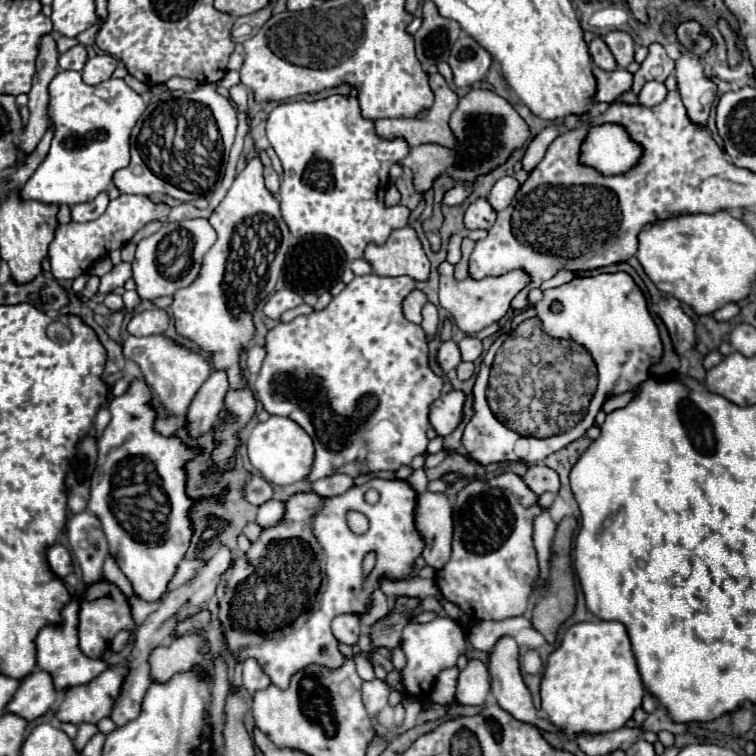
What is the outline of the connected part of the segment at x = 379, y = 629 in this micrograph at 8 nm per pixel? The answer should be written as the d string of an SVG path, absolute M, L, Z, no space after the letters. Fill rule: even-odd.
M407 597L397 599L397 603L391 609L391 615L381 619L377 625L373 625L369 629L373 645L375 647L387 647L387 649L399 647L399 643L401 643L401 629L409 623L407 617L413 613L417 603L419 603L417 599L407 599Z

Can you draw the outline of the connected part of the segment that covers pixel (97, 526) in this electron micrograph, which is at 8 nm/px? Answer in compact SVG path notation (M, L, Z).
M89 511L75 513L67 521L67 537L69 537L71 551L75 553L81 565L83 581L87 585L93 585L93 581L99 581L103 577L101 567L105 557L109 555L101 521Z

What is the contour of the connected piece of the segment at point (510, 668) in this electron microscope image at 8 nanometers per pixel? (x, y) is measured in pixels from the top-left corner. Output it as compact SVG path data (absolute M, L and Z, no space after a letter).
M503 637L497 641L493 653L489 655L489 675L491 675L491 693L501 709L505 709L511 717L515 717L521 723L529 723L541 731L559 733L559 729L553 727L549 721L539 721L539 717L537 717L537 709L533 707L531 693L529 693L529 689L523 681L521 669L519 669L519 645L515 643L513 637Z

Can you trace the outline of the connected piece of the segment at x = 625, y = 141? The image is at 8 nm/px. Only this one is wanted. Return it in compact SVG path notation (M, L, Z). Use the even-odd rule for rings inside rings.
M619 125L593 127L581 149L581 163L595 167L603 175L625 173L641 157L641 147Z

